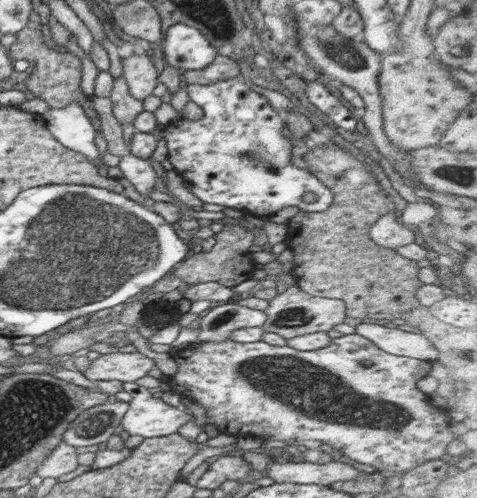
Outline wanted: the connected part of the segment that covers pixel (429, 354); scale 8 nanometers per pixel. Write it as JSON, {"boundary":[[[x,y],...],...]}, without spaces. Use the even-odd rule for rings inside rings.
{"boundary":[[[360,323],[355,333],[396,356],[428,360],[437,364],[438,349],[423,333],[406,332],[374,323]]]}

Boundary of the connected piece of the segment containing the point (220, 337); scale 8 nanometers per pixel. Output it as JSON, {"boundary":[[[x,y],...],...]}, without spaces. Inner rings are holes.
{"boundary":[[[227,302],[210,309],[200,320],[197,342],[224,342],[234,330],[262,327],[266,318],[264,311],[242,306],[238,302]]]}

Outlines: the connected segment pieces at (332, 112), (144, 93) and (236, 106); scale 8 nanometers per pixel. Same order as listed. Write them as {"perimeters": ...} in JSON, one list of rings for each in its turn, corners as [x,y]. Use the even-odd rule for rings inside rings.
{"perimeters":[[[[320,80],[305,81],[306,96],[322,112],[326,112],[334,124],[352,130],[356,126],[356,120],[348,109],[348,104],[342,100],[339,94],[330,87],[320,83]]],[[[146,53],[141,56],[134,55],[122,62],[129,92],[138,100],[150,96],[158,83],[159,74],[155,68],[155,60],[155,54]]],[[[232,78],[198,84],[184,85],[189,100],[202,108],[204,115],[198,120],[181,118],[165,126],[163,136],[168,148],[167,159],[181,180],[190,186],[190,192],[208,204],[220,204],[223,207],[248,211],[254,216],[273,216],[288,206],[297,206],[305,213],[323,212],[332,204],[334,195],[314,174],[292,163],[292,140],[284,132],[282,115],[272,109],[268,99],[253,89],[253,83],[244,78]],[[313,192],[317,200],[306,202],[304,194]]]]}

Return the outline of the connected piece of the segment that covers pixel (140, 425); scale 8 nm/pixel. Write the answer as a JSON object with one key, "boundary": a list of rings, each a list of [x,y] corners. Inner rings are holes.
{"boundary":[[[135,382],[123,383],[123,390],[128,392],[132,400],[130,400],[130,408],[128,412],[124,414],[124,419],[122,420],[123,430],[126,430],[130,435],[138,434],[138,436],[146,438],[163,437],[172,433],[178,433],[178,430],[195,420],[191,416],[191,412],[187,410],[181,410],[176,406],[170,406],[170,404],[165,404],[161,398],[155,398],[152,394],[153,391],[147,390],[144,387],[138,386]]]}

